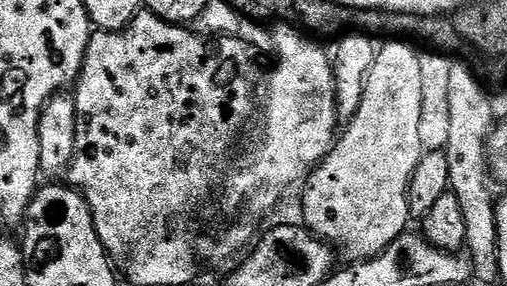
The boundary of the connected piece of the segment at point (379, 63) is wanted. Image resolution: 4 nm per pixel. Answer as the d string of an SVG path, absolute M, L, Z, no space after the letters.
M389 39L384 43L385 46L382 44L378 48L375 63L365 80L359 111L355 111L328 156L309 174L300 190L300 220L304 228L326 245L334 247L340 256L342 253L349 263L378 257L394 239L410 228L409 180L415 175L415 167L419 167L423 156L421 112L425 109L425 77L421 74L421 57L408 40Z

